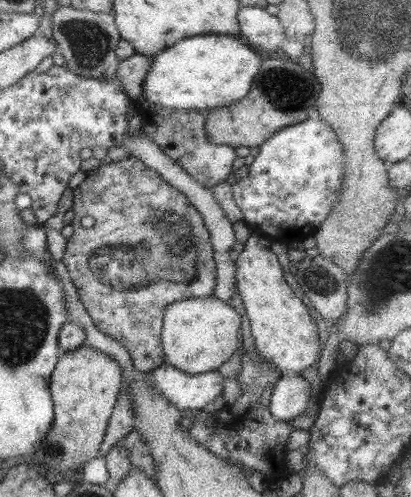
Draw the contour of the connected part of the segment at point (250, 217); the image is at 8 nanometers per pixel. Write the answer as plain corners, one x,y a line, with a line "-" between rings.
315,111
306,122
294,123
271,135
259,146
259,153
249,166
248,176
237,179
232,185
233,196
242,210
243,222
255,234
281,242
304,241
312,237
324,223
330,209
338,201
340,185
344,179
344,146
328,122

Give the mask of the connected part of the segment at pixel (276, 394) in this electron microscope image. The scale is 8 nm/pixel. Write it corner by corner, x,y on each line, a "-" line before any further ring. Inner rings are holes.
283,375
274,385
270,413
277,421
289,424
304,413
310,397
310,383
302,375

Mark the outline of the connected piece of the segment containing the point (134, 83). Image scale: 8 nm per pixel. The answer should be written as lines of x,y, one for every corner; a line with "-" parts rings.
138,53
126,58
126,60
119,61
117,77
132,100
142,97
144,78
146,78
146,74
150,70
151,63
151,57

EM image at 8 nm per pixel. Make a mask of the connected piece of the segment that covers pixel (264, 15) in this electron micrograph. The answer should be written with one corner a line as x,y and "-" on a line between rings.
255,6
241,7
237,12
240,37
258,51
267,50
280,56
282,44
289,40
277,16

